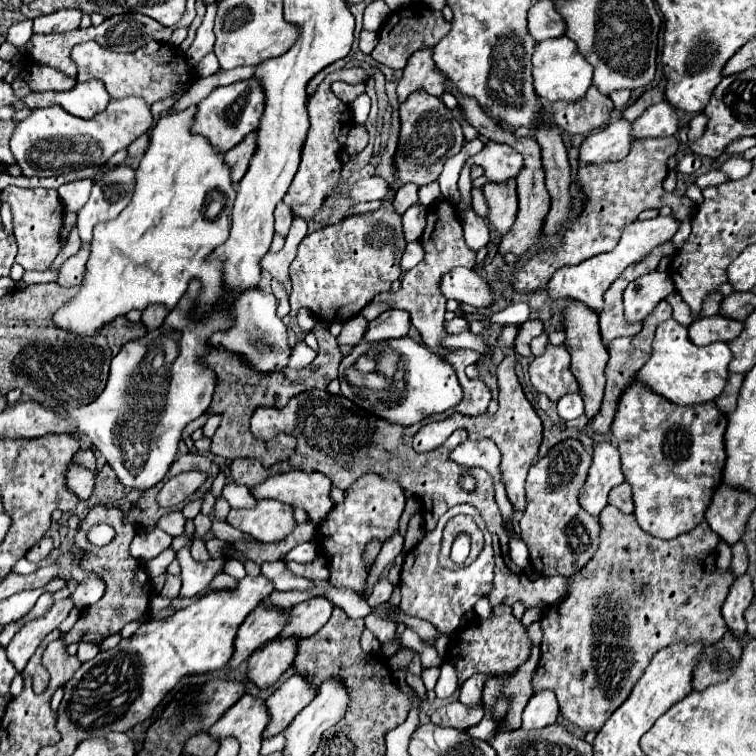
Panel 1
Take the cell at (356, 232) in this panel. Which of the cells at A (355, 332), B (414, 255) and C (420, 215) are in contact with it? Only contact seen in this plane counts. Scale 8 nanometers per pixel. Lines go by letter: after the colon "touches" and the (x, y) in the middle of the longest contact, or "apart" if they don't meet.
A: touches (352, 316)
B: touches (402, 257)
C: touches (403, 230)

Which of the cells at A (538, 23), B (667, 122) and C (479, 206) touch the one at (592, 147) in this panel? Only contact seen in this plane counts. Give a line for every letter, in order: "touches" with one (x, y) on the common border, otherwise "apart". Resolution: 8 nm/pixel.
A: apart
B: touches (632, 131)
C: apart

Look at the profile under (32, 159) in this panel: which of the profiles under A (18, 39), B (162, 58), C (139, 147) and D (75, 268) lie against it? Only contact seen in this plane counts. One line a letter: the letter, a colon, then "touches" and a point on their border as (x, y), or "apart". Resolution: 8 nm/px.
A: apart
B: touches (132, 96)
C: touches (136, 139)
D: apart

